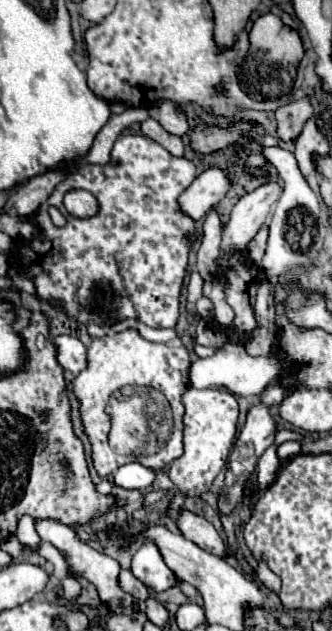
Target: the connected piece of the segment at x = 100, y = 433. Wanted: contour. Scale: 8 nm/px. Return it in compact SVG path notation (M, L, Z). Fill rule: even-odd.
M128 328L124 332L118 332L114 336L104 336L92 340L92 346L88 348L88 368L76 376L74 382L74 394L80 400L80 410L82 410L82 422L86 428L86 434L90 436L92 442L92 460L94 468L98 474L104 478L118 470L122 464L128 462L142 462L154 470L164 468L166 464L172 464L176 458L182 456L182 418L184 418L184 404L182 404L182 394L188 390L190 380L190 350L186 346L168 346L168 344L156 344L148 342L140 336L138 330ZM122 386L150 386L166 396L170 402L172 414L174 414L174 430L170 440L166 442L164 448L160 448L152 456L122 456L116 454L110 444L108 444L108 434L112 426L112 418L106 412L108 398L112 392L120 390Z

